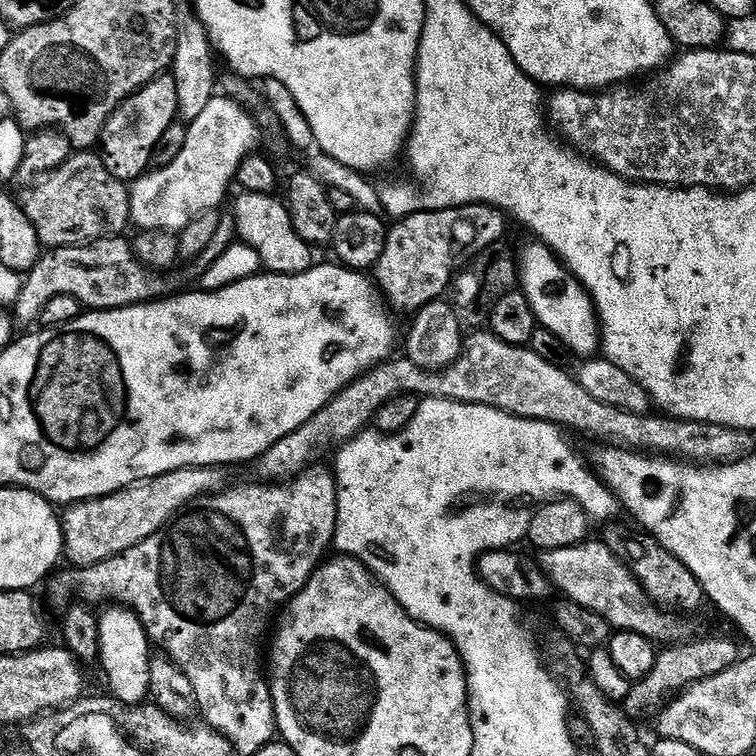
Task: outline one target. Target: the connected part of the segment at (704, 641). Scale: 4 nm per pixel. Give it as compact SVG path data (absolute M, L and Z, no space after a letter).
M704 636L701 640L688 640L685 644L680 643L668 646L665 652L661 651L656 657L650 674L646 674L643 680L637 680L629 687L632 688L628 692L628 706L626 704L629 713L644 712L651 704L656 704L659 700L667 701L691 687L692 684L729 670L742 656L739 646L724 636Z

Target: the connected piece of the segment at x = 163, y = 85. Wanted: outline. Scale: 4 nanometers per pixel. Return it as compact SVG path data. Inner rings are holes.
M161 74L126 97L112 111L104 129L100 131L98 152L113 178L131 182L145 175L145 166L153 161L153 152L159 140L167 128L178 120L179 106L175 75Z

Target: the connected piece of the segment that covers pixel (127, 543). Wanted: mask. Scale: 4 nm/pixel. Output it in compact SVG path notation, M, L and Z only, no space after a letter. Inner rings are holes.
M223 467L183 468L170 474L141 480L120 492L100 496L97 500L81 500L73 504L62 516L63 555L76 570L92 568L111 556L122 556L138 542L150 538L174 517L195 505L199 496L211 497L229 483ZM228 480L228 481L227 481ZM196 500L196 501L195 501ZM188 504L188 505L187 505Z

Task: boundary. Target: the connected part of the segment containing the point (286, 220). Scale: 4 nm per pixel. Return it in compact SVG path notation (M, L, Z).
M245 190L239 194L241 196L236 200L236 216L234 215L236 235L241 243L256 251L265 271L277 276L293 276L313 267L313 249L308 241L297 234L292 212L281 201L279 204L275 195Z

